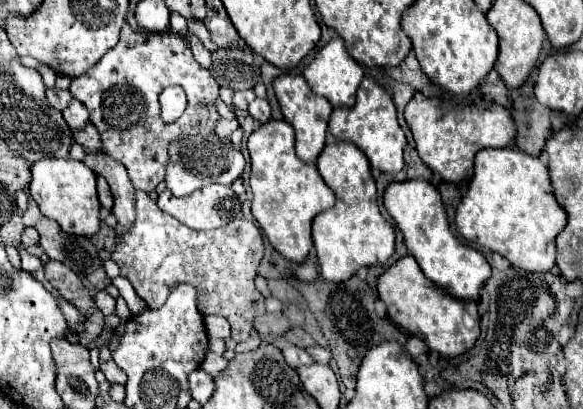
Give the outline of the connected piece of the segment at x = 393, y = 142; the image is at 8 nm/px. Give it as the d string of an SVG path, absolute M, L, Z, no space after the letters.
M365 77L357 91L357 101L353 107L337 107L329 119L329 131L339 141L355 143L369 159L373 171L381 173L399 173L403 169L403 147L405 147L405 133L399 127L395 105L391 95L371 77Z

